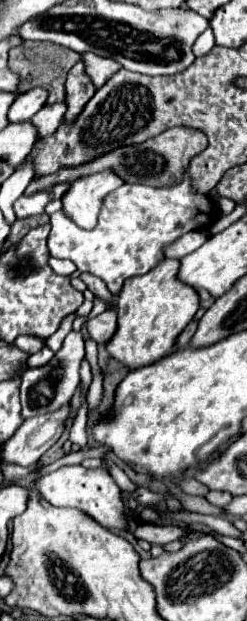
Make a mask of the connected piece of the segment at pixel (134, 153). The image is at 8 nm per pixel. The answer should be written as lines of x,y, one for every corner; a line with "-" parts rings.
176,126
170,130
164,130
162,134
158,134
156,138
150,138
148,144
138,144
138,146
120,146
112,152
106,152
90,162
84,162
82,166
62,166
56,174
48,174
48,176
38,176
34,178
28,188
26,188
26,196
32,196
40,190
52,188
56,184
72,184
78,178
96,174
96,172
104,172
110,170
114,174
118,174
124,182
130,184
146,184
146,186
168,186
170,182
178,182
178,178
182,178
182,170
188,166
190,158
196,156
198,152
202,152
206,148
206,136
196,130
196,128
184,128
184,126

